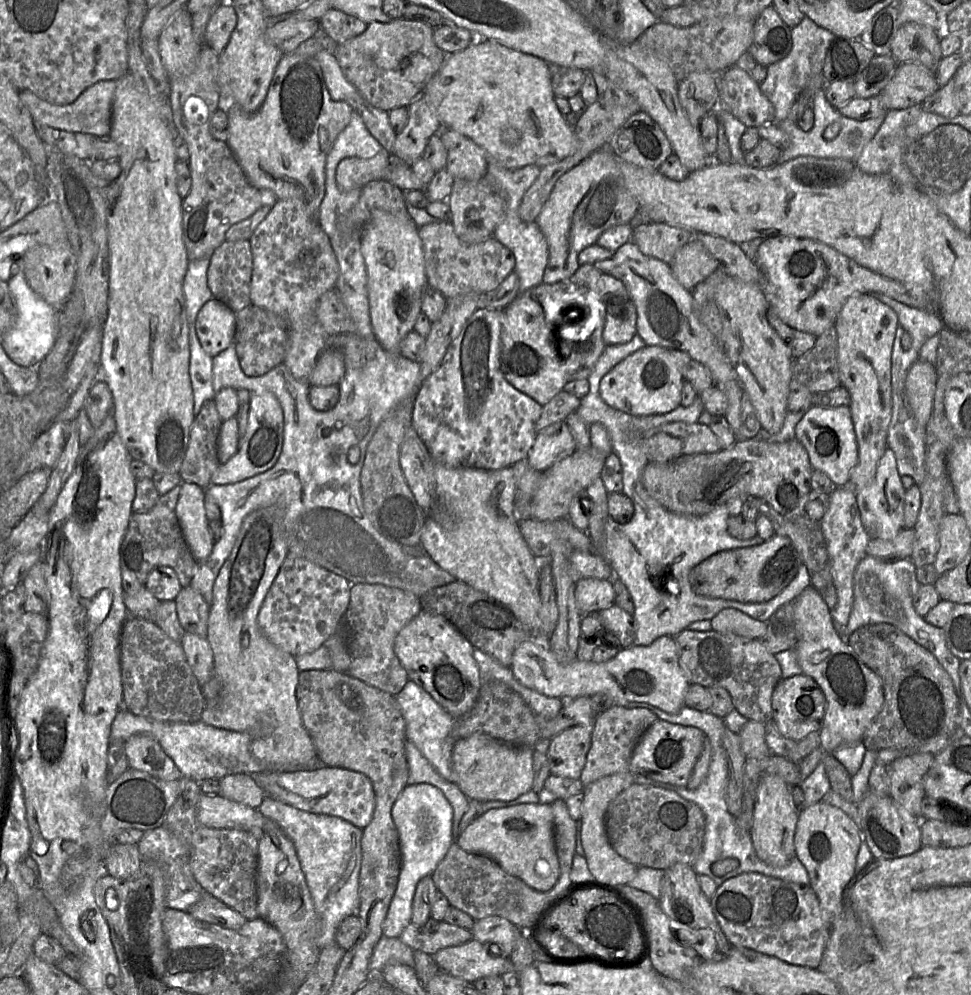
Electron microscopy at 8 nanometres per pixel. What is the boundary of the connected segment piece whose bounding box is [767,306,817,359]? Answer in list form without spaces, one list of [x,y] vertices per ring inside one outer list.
[[[770,306],[767,309],[767,320],[785,343],[792,359],[801,357],[814,347],[817,337],[787,326]]]

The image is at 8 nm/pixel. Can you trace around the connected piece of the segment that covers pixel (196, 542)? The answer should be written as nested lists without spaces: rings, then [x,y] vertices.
[[[182,482],[176,506],[176,515],[185,541],[196,561],[207,559],[214,547],[205,511],[205,490],[200,486]]]

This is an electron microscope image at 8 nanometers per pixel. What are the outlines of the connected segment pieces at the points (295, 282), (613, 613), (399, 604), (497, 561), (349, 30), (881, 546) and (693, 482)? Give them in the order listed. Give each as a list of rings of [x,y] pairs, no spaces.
[[[278,199],[276,204],[270,209],[266,218],[257,226],[257,228],[253,232],[252,236],[249,239],[249,243],[250,243],[251,251],[253,255],[253,271],[252,271],[252,277],[251,277],[251,283],[250,283],[251,304],[257,307],[264,308],[275,314],[284,316],[287,319],[290,326],[289,345],[288,345],[286,355],[283,359],[283,364],[287,367],[287,369],[295,378],[308,382],[308,376],[315,364],[316,359],[327,348],[337,348],[341,351],[344,357],[346,371],[359,370],[363,368],[365,364],[369,362],[375,356],[377,350],[384,350],[373,336],[361,336],[358,333],[343,333],[336,336],[330,336],[323,329],[322,325],[318,321],[318,318],[316,316],[316,309],[318,306],[319,299],[325,292],[333,289],[336,286],[336,282],[338,279],[338,264],[337,264],[337,260],[332,250],[327,234],[321,228],[319,223],[313,220],[309,216],[304,204],[300,200],[297,200],[297,199],[279,200]]]
[[[616,605],[598,612],[604,628],[612,634],[621,648],[631,647],[635,639],[632,614]]]
[[[352,583],[348,607],[338,631],[335,633],[344,638],[346,649],[350,655],[351,661],[347,674],[396,696],[408,682],[409,677],[394,652],[394,641],[401,629],[420,611],[419,597],[406,590],[383,584]]]
[[[434,462],[434,492],[430,508],[425,514],[421,546],[456,581],[465,582],[506,605],[529,629],[530,638],[539,638],[541,635],[539,563],[520,532],[514,507],[515,497],[516,478],[511,466],[498,470],[485,470],[447,467]]]
[[[331,8],[319,19],[319,27],[336,43],[342,43],[362,34],[367,24],[359,18]]]
[[[902,529],[892,539],[871,539],[866,547],[866,555],[889,562],[910,558],[914,539],[914,529]]]
[[[796,438],[783,443],[768,442],[765,440],[739,440],[736,441],[732,447],[722,449],[716,453],[684,455],[668,463],[648,463],[642,473],[642,482],[645,490],[653,499],[659,502],[670,512],[676,514],[703,516],[712,512],[719,506],[726,505],[727,502],[733,498],[740,498],[742,501],[746,500],[747,498],[762,498],[765,499],[777,513],[785,518],[797,518],[799,516],[805,516],[805,505],[808,500],[808,494],[812,490],[811,477],[813,470],[814,469],[810,464],[806,449]]]

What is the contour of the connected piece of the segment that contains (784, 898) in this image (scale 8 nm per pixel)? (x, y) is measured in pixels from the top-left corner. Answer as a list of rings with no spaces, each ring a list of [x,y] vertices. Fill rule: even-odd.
[[[756,872],[742,873],[721,884],[710,903],[731,946],[751,949],[792,965],[812,969],[819,967],[829,938],[830,924],[809,885]]]

